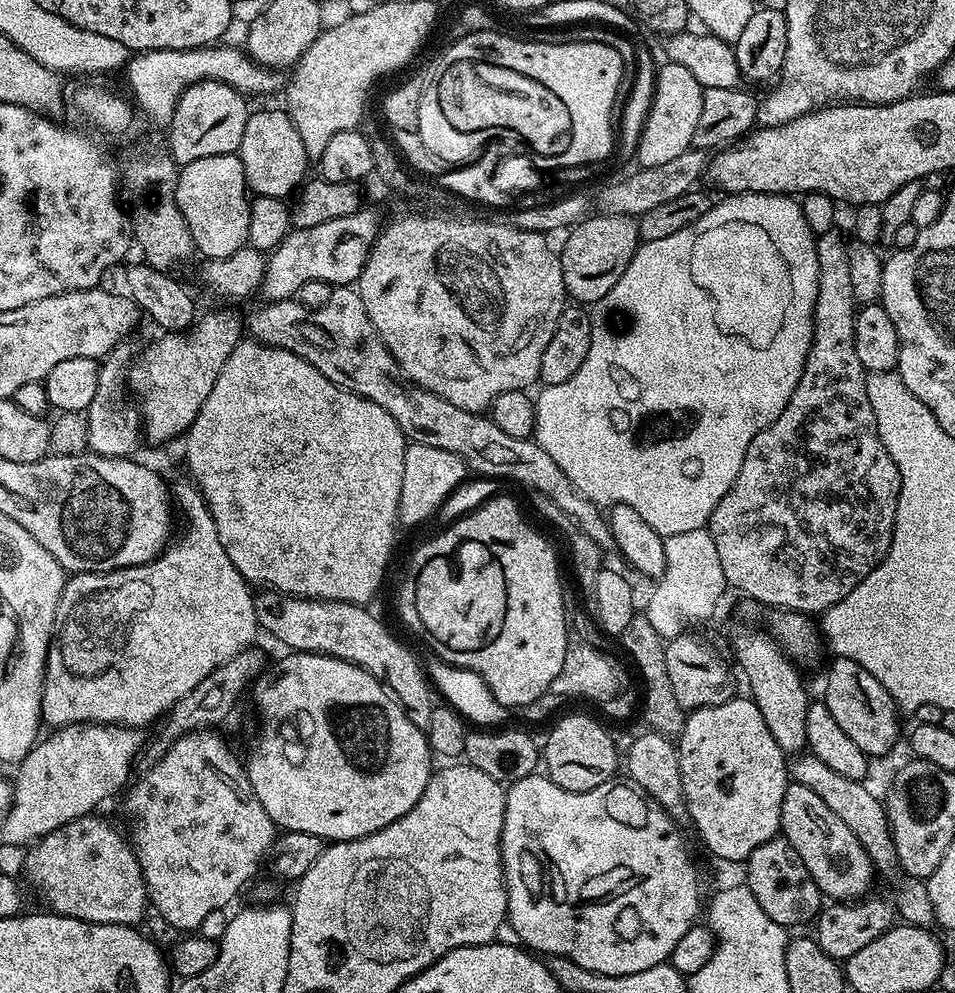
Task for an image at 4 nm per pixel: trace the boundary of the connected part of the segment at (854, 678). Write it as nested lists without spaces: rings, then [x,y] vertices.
[[[839,658],[831,662],[833,664],[828,668],[828,685],[824,688],[822,703],[828,707],[830,714],[834,714],[842,731],[870,758],[886,755],[900,736],[902,716],[894,698],[884,689],[882,682],[878,682],[870,670],[862,670],[858,662]]]

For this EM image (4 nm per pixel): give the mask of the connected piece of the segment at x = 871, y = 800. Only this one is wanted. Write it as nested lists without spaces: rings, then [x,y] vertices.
[[[804,752],[797,755],[789,765],[789,775],[791,779],[808,789],[814,790],[846,826],[850,826],[854,838],[862,842],[866,854],[870,858],[873,869],[877,873],[884,875],[886,883],[892,887],[891,895],[894,897],[896,915],[905,924],[913,924],[919,928],[931,929],[936,919],[934,906],[930,902],[927,883],[902,870],[898,862],[898,850],[892,841],[892,825],[888,823],[888,813],[884,811],[884,805],[867,787],[867,783],[845,778],[842,774],[835,773],[824,762],[819,761],[818,757],[812,753]]]

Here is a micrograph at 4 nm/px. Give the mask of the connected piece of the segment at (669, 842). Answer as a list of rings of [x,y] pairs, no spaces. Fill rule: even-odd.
[[[533,774],[522,778],[518,782],[507,785],[506,795],[508,801],[506,802],[506,814],[502,822],[502,838],[500,839],[500,857],[504,863],[504,885],[506,886],[506,894],[508,895],[508,915],[506,917],[507,923],[514,926],[514,930],[520,938],[520,944],[525,949],[531,950],[536,954],[545,954],[549,957],[565,956],[570,962],[574,962],[578,966],[582,966],[591,972],[598,974],[606,974],[607,976],[625,976],[626,974],[638,974],[638,970],[650,970],[650,966],[658,966],[665,963],[671,957],[674,946],[678,946],[678,942],[682,942],[682,934],[686,934],[686,930],[690,930],[693,924],[697,923],[699,914],[702,912],[702,900],[700,904],[700,872],[696,869],[696,864],[692,861],[692,852],[688,849],[688,844],[684,841],[684,836],[680,833],[681,825],[673,820],[671,814],[666,811],[654,798],[650,798],[641,788],[637,788],[631,782],[625,782],[623,779],[613,778],[607,780],[602,786],[594,786],[594,790],[586,790],[585,792],[571,792],[570,790],[562,790],[562,786],[558,786],[554,781],[548,779],[544,774]]]

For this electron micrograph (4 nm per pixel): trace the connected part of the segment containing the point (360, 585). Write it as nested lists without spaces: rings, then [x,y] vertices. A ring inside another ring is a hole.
[[[244,338],[222,366],[208,402],[202,406],[202,410],[198,410],[198,418],[194,418],[184,438],[186,469],[193,476],[189,477],[204,495],[222,542],[222,550],[226,550],[230,562],[234,562],[245,580],[253,585],[260,584],[256,586],[267,586],[286,596],[301,596],[307,600],[341,600],[364,606],[369,603],[367,600],[375,598],[384,580],[388,559],[392,556],[392,543],[396,540],[406,447],[404,431],[398,422],[394,422],[394,418],[390,418],[390,414],[386,414],[386,410],[382,410],[382,406],[378,406],[378,402],[370,402],[345,388],[339,388],[330,382],[330,378],[326,378],[326,374],[290,350],[272,348],[255,338]]]

